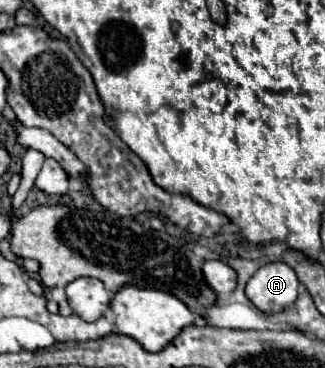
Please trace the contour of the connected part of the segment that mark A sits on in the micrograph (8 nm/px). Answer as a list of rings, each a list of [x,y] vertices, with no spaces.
[[[269,262],[261,266],[249,280],[247,298],[263,312],[281,312],[293,304],[299,294],[299,280],[285,262]]]

